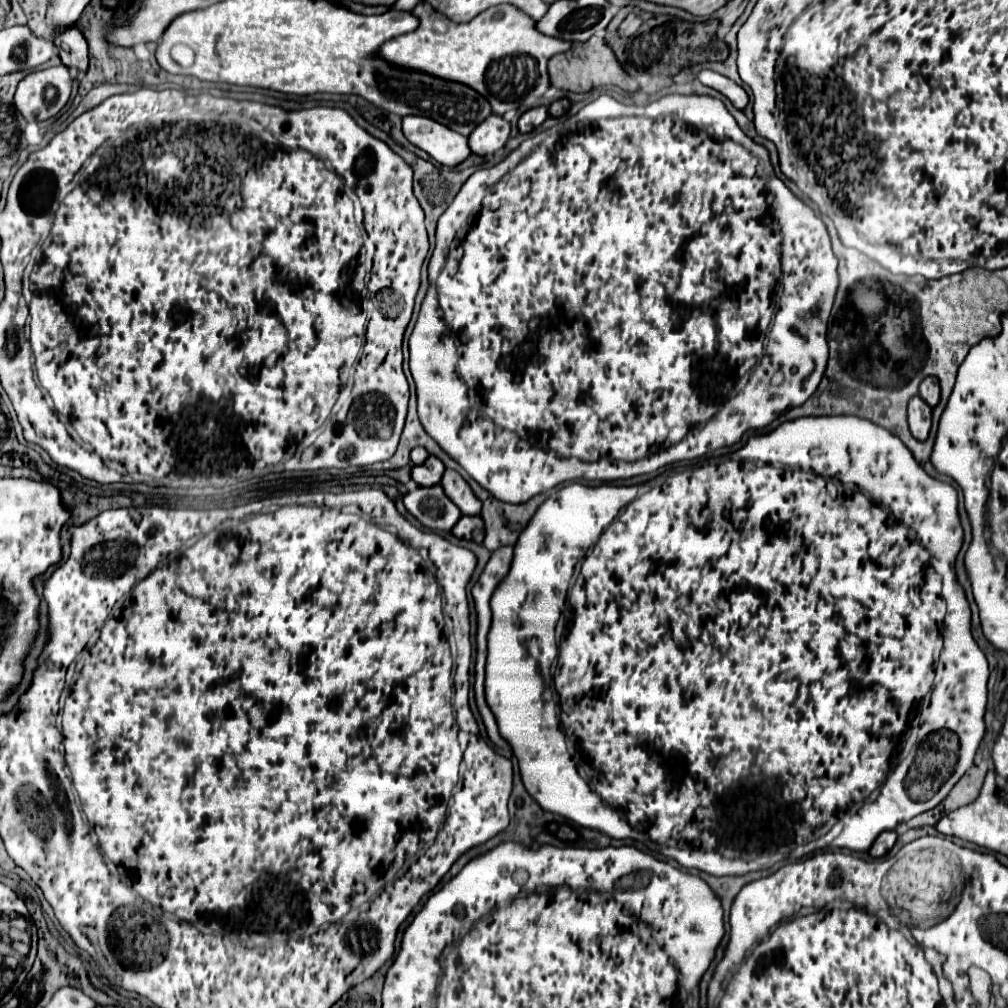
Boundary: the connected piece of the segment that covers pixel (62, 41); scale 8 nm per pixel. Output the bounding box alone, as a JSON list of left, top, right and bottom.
[54,27,88,71]

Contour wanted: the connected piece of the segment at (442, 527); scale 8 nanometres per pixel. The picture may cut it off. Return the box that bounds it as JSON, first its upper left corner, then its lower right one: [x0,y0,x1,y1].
[402,485,462,531]

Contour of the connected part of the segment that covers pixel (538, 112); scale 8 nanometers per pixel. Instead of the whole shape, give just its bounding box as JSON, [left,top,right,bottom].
[518,107,548,133]

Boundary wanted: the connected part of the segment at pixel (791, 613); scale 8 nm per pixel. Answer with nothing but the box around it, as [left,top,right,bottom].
[484,415,988,877]

